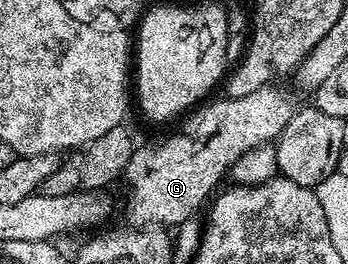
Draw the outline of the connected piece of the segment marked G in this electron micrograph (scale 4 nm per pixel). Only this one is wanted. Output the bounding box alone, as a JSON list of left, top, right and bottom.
[123,84,295,228]

